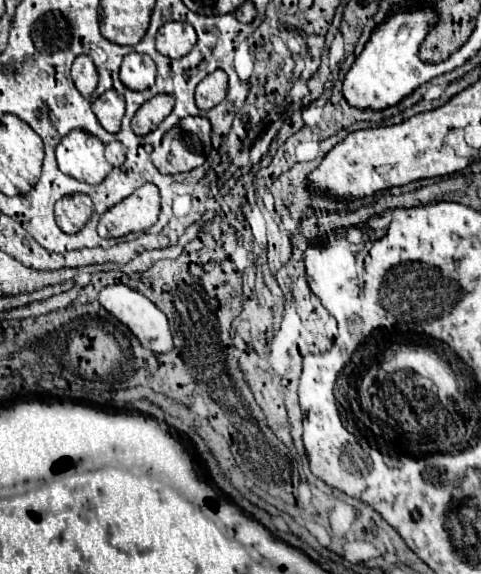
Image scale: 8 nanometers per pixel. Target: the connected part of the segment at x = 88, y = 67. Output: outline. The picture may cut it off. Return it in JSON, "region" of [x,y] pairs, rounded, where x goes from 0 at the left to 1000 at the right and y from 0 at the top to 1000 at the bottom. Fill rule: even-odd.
{"region":[[[160,98],[152,115],[148,115],[148,132],[152,132],[152,143],[160,150],[160,157],[185,171],[198,153],[202,153],[202,139],[206,139],[206,129],[202,129],[202,118],[193,111],[193,105],[185,98]]]}

